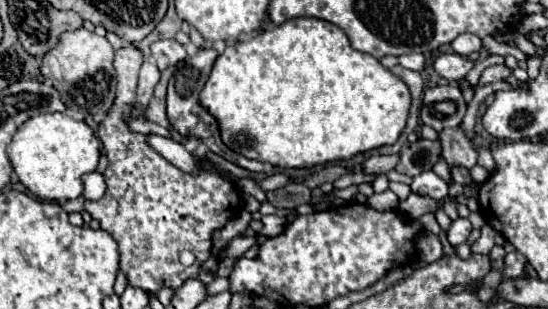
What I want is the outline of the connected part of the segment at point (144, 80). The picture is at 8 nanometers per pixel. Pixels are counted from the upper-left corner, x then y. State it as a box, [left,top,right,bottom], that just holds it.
[137,60,159,104]

